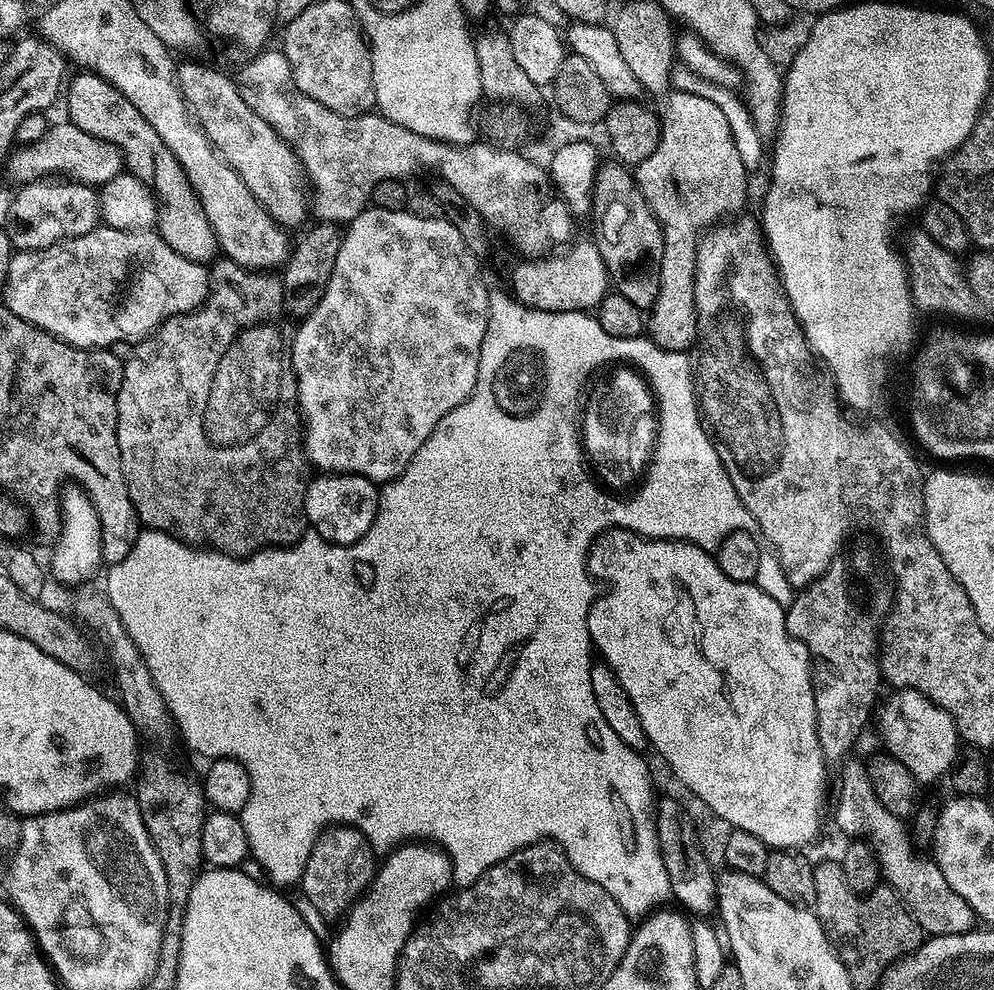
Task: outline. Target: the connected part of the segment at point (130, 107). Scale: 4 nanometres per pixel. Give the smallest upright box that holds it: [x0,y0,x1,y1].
[66,70,220,265]

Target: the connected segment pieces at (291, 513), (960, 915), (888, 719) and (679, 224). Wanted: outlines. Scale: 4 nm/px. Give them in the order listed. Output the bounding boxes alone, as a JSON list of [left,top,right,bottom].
[[116,258,310,558],[836,763,978,936],[875,688,958,785],[634,91,750,353]]

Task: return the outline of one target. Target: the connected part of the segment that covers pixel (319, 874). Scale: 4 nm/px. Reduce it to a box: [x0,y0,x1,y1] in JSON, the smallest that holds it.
[298,826,377,921]

